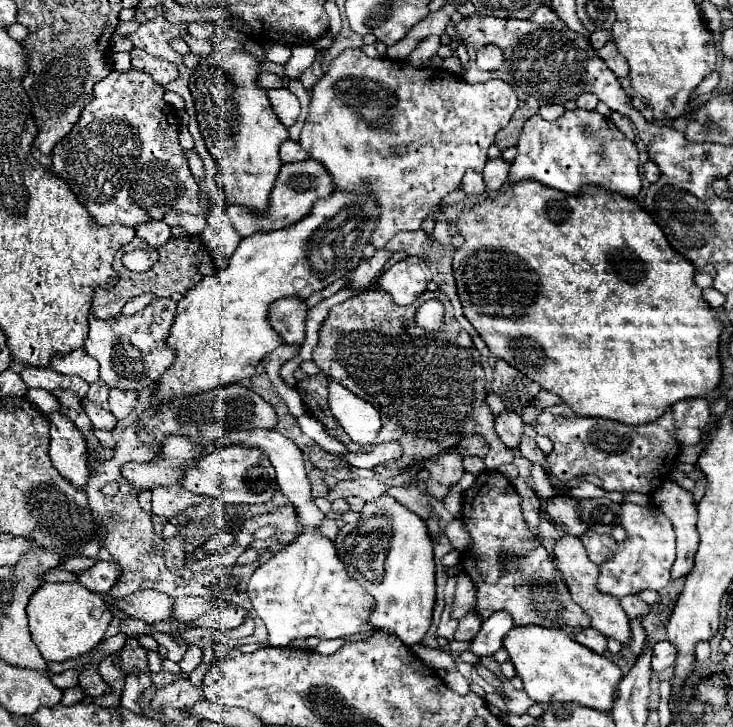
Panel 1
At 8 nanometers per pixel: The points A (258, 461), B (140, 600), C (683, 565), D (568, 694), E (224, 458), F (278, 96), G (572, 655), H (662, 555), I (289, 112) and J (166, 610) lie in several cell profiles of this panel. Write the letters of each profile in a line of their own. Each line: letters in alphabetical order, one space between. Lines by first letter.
A E
B J
C
D G
F I
H

